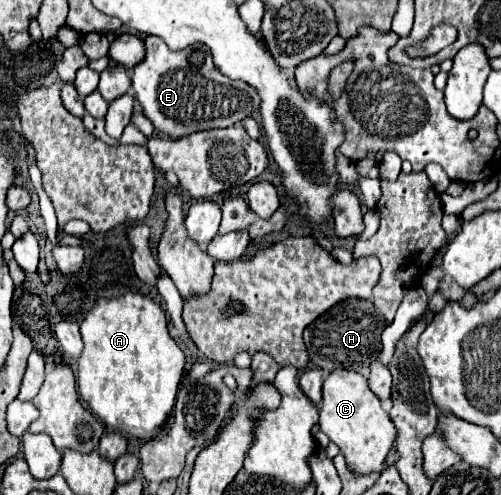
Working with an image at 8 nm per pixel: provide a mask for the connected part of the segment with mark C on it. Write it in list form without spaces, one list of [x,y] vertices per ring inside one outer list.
[[[336,370],[324,380],[320,430],[340,448],[346,458],[346,466],[356,476],[366,476],[372,472],[380,474],[398,436],[392,418],[382,410],[378,396],[368,388],[368,380],[352,370]]]

